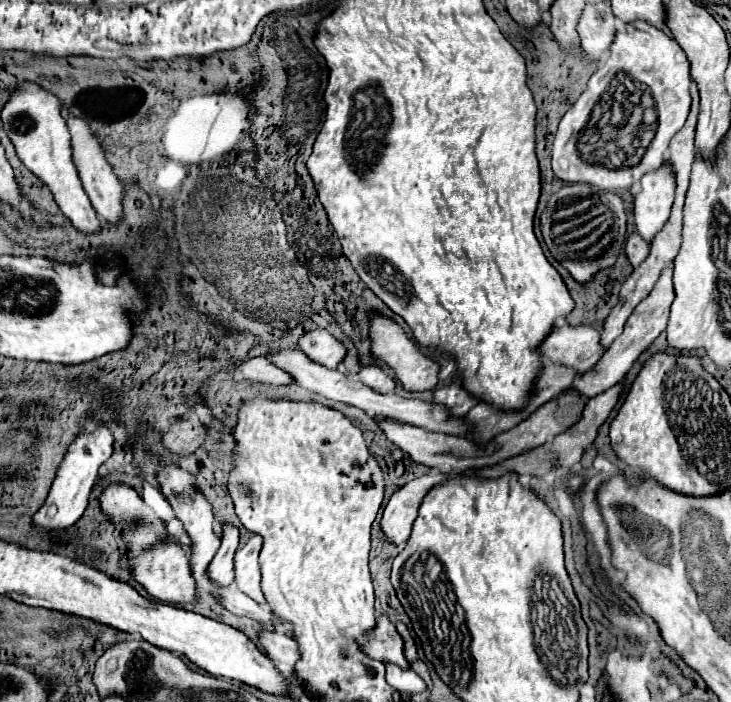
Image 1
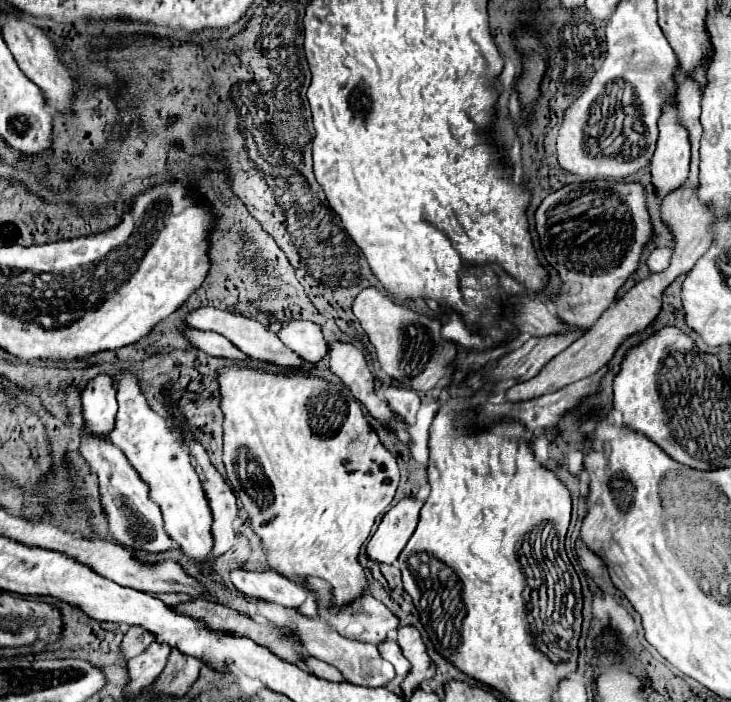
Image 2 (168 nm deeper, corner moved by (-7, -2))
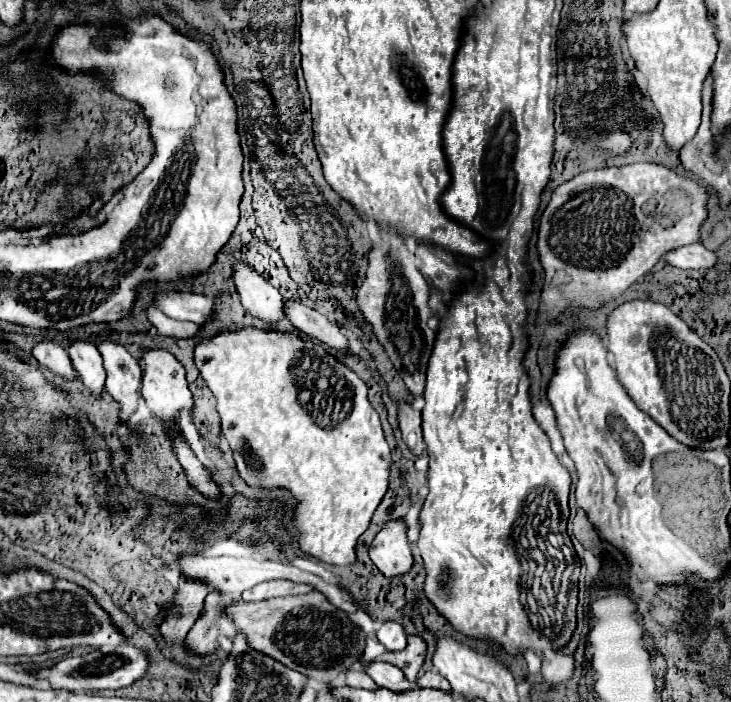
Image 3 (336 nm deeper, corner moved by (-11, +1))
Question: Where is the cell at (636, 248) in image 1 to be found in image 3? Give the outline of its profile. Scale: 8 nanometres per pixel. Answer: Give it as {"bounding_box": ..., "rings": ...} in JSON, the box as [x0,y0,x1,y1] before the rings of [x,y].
{"bounding_box":[665,244,715,268],"rings":[[[689,244],[667,252],[665,260],[675,268],[711,268],[715,264],[715,254],[701,244]]]}

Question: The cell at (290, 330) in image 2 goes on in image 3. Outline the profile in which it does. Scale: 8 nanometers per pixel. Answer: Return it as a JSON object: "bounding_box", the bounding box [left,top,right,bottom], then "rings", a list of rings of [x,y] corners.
{"bounding_box":[233,264,285,326],"rings":[[[243,264],[235,266],[233,276],[241,304],[251,316],[259,318],[265,326],[273,326],[285,318],[283,296],[271,284],[267,284],[263,276]]]}

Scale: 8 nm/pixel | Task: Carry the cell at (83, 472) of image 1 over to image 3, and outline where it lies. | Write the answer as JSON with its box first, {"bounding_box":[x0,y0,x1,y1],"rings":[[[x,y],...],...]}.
{"bounding_box":[69,342,107,400],"rings":[[[75,342],[69,350],[71,362],[75,364],[75,370],[81,378],[81,382],[85,384],[85,388],[91,390],[91,394],[101,400],[103,392],[105,392],[105,378],[107,372],[103,368],[103,358],[97,350],[97,346],[89,344],[89,342]]]}

